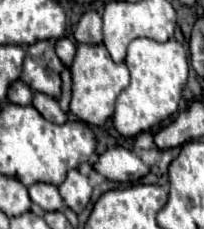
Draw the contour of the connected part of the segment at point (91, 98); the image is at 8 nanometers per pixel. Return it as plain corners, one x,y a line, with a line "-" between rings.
77,43
77,53
75,59
71,63
71,81
73,81
73,89
71,89
71,103
69,103
69,111
89,123
89,125
103,125
115,109
115,99
117,95
129,85
129,71
125,63
113,63
105,45
81,45

